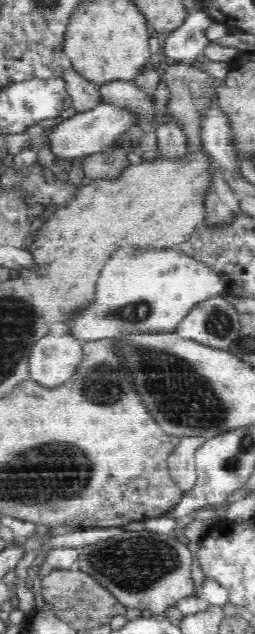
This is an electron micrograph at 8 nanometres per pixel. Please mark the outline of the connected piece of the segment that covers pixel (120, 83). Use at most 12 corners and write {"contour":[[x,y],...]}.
{"contour":[[130,79],[98,83],[101,101],[137,106],[143,121],[154,115],[154,106]]}

